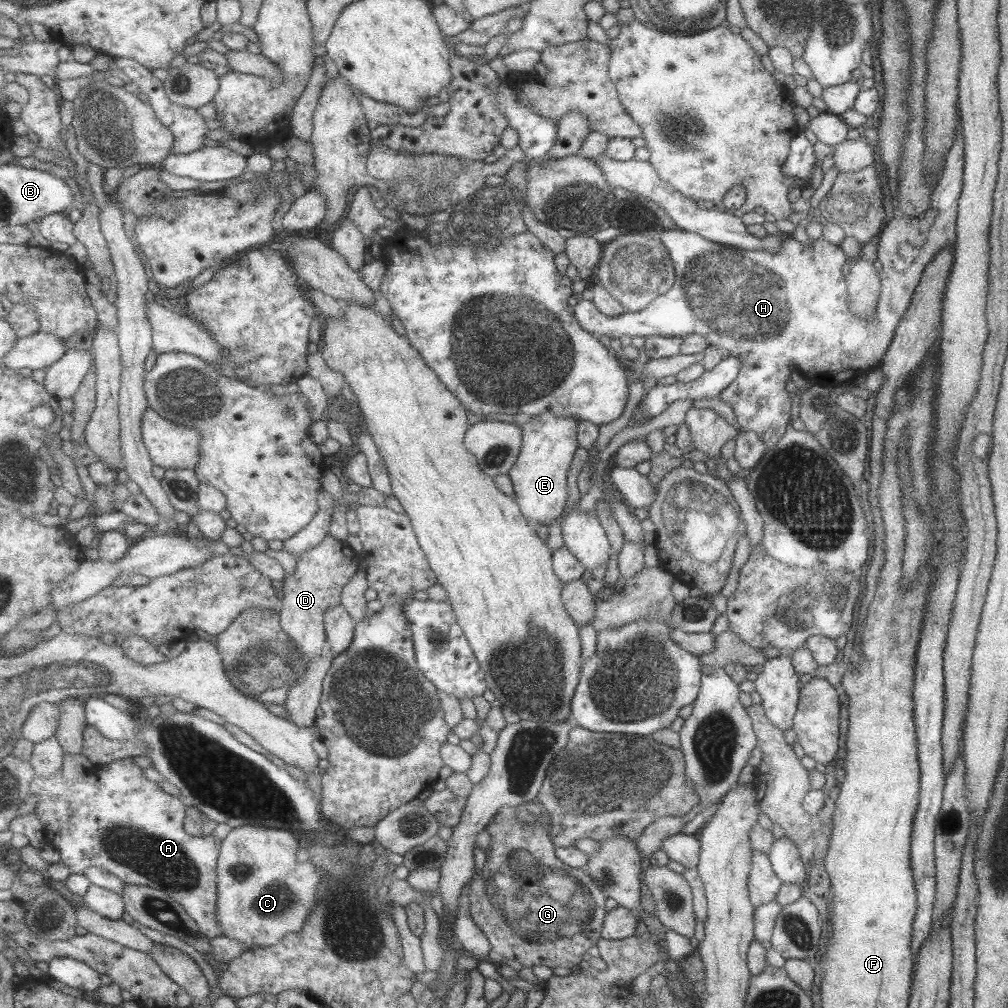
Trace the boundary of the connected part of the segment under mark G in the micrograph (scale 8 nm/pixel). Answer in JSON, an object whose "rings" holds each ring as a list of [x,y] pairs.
{"rings":[[[535,799],[521,807],[505,807],[487,826],[491,835],[491,858],[486,859],[481,872],[471,882],[470,899],[475,922],[484,930],[492,944],[492,952],[487,959],[493,965],[504,965],[503,958],[517,960],[524,966],[577,967],[581,956],[596,946],[603,936],[601,929],[608,914],[603,907],[605,893],[592,883],[583,868],[561,864],[555,856],[557,846],[548,834],[551,815],[545,804]]]}

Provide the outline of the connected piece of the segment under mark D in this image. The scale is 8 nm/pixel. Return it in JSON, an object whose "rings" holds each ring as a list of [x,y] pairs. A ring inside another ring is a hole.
{"rings":[[[330,534],[326,537],[319,546],[307,550],[297,558],[296,571],[286,574],[283,580],[281,624],[299,647],[305,660],[310,661],[319,658],[323,646],[328,643],[325,614],[330,608],[342,604],[342,592],[359,572],[362,559],[347,541],[337,540]]]}

